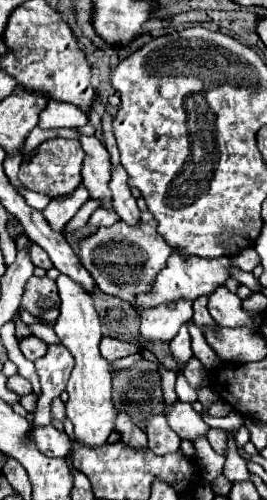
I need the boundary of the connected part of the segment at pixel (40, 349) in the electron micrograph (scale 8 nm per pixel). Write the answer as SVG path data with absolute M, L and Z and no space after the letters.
M24 337L20 339L20 349L28 361L36 361L46 353L46 343L36 337Z

